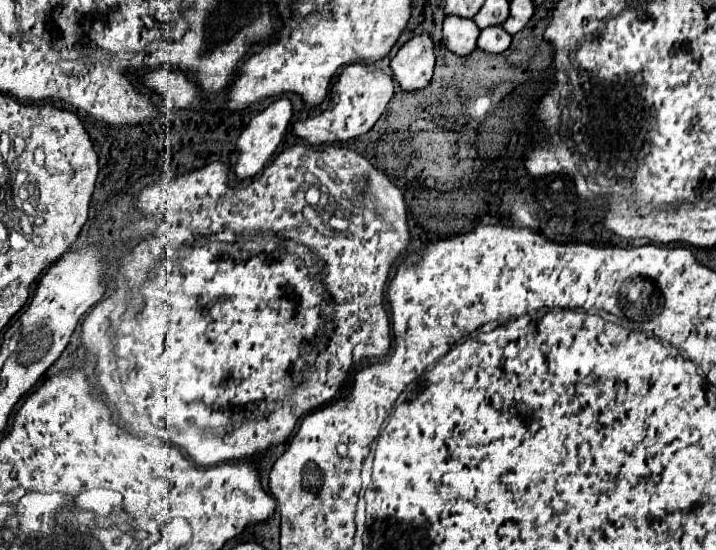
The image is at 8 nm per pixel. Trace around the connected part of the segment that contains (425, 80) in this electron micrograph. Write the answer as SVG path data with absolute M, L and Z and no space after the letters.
M417 34L407 40L391 60L393 78L407 92L425 88L431 82L435 66L435 44L429 34Z

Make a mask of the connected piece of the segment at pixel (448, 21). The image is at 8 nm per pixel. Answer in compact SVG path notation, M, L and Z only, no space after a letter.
M445 16L443 22L443 44L459 56L467 56L477 46L479 28L471 18L461 20L459 16Z

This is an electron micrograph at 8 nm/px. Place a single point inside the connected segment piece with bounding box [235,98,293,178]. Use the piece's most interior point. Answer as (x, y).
(257, 144)

